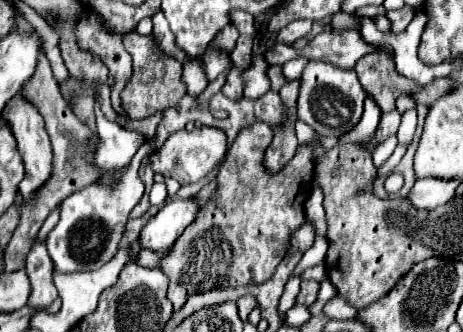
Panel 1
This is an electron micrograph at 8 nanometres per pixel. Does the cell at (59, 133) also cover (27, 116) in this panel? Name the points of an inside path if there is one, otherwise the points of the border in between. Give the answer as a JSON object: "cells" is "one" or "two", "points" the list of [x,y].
{"cells":"two","points":[[20,93],[21,96],[25,97],[25,100],[32,102],[38,108],[40,115],[44,118],[45,128],[50,136],[53,149],[52,172]]}

